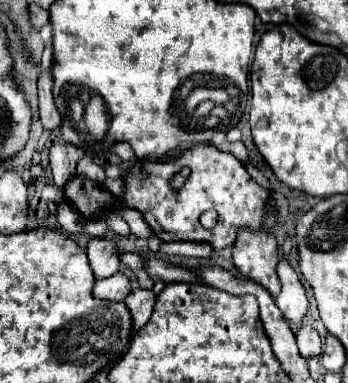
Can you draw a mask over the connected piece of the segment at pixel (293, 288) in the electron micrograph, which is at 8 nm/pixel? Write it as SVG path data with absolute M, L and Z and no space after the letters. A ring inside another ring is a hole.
M285 260L279 262L277 274L281 280L281 294L275 302L277 302L279 310L283 312L283 318L291 326L299 326L309 310L309 300L305 296L305 288L299 282L297 272Z

